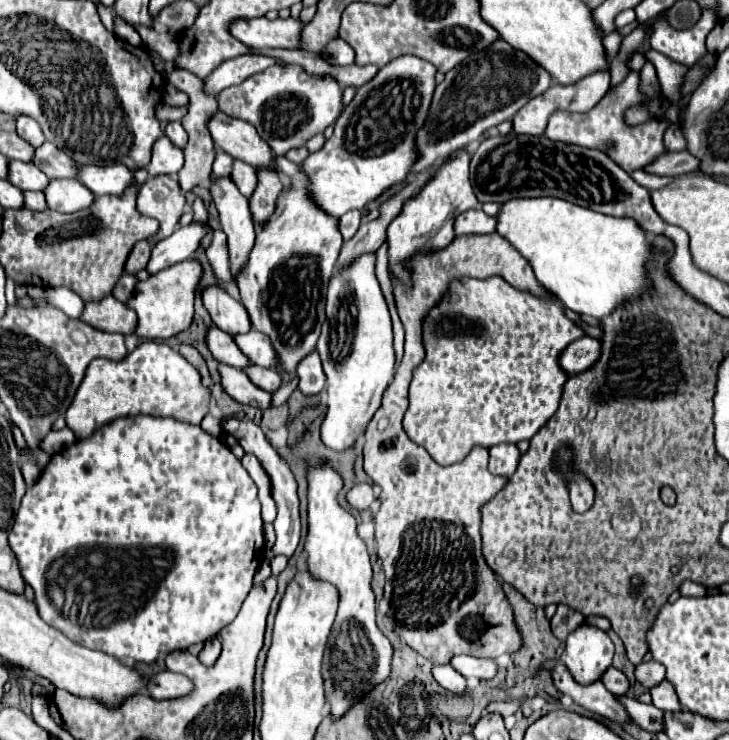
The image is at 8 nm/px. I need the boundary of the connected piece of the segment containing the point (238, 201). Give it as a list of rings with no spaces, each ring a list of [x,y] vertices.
[[[220,178],[212,182],[210,192],[220,212],[222,230],[228,236],[230,272],[232,280],[236,280],[240,268],[244,268],[244,260],[248,260],[248,252],[252,250],[256,238],[254,222],[248,210],[248,200],[240,196],[240,190],[236,188],[236,184],[232,184],[230,178]]]

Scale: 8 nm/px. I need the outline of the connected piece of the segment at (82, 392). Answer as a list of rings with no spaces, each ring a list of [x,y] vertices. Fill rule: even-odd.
[[[146,340],[138,344],[134,352],[126,354],[126,358],[122,358],[120,362],[112,362],[106,358],[96,358],[90,362],[86,370],[86,378],[82,380],[70,408],[66,410],[66,424],[68,428],[74,430],[78,438],[92,436],[92,432],[96,432],[98,428],[102,428],[104,424],[116,418],[136,416],[136,414],[150,414],[156,418],[176,418],[180,422],[198,426],[210,410],[210,400],[212,400],[210,390],[202,386],[200,374],[196,372],[196,368],[192,368],[192,364],[188,364],[188,360],[184,360],[184,356],[180,356],[180,352],[172,350],[164,342]]]

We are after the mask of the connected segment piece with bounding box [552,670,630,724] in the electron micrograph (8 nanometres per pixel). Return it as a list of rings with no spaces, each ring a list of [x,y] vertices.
[[[552,670],[552,680],[554,680],[554,686],[562,694],[568,694],[582,708],[586,708],[590,712],[596,712],[596,714],[600,714],[604,718],[616,720],[620,724],[626,722],[626,720],[630,720],[628,714],[624,712],[624,708],[620,706],[620,702],[616,702],[614,694],[608,692],[602,682],[580,686],[580,684],[576,684],[576,680],[572,680],[572,676],[570,676],[568,670],[564,670],[562,674],[556,672],[556,670]]]

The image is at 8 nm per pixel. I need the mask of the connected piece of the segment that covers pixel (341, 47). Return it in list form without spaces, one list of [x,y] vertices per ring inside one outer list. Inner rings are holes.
[[[336,38],[332,44],[328,44],[326,60],[334,66],[352,66],[354,64],[354,52],[344,40]]]

